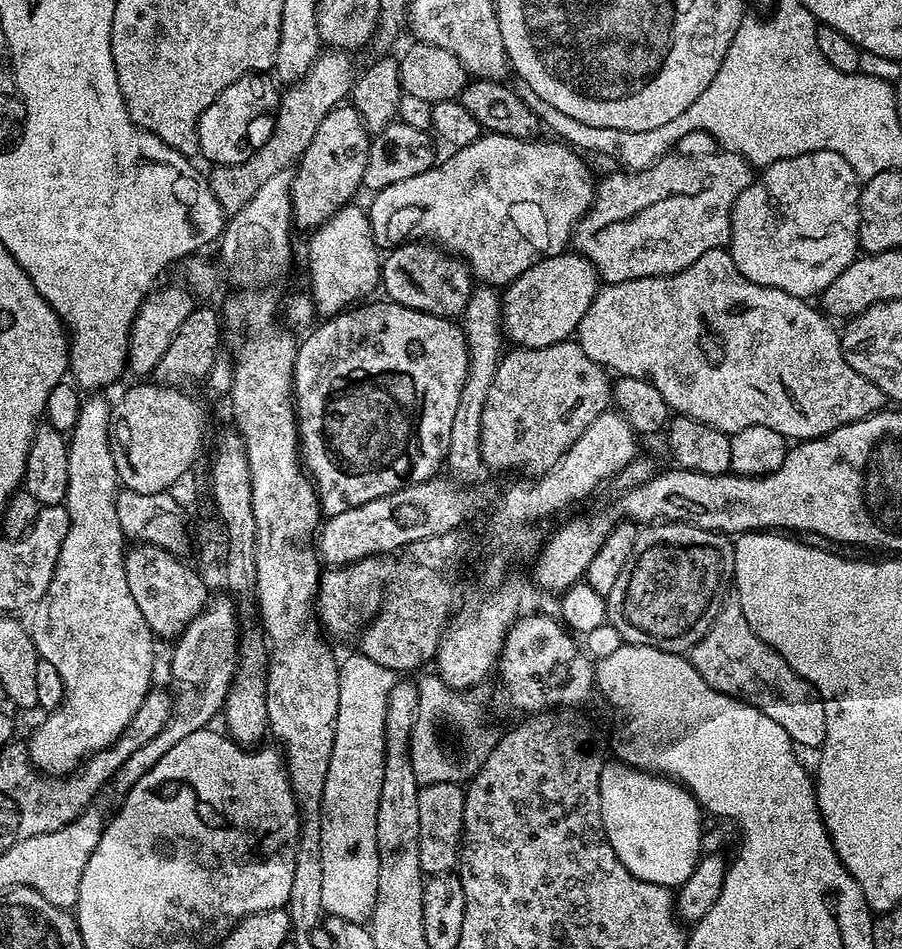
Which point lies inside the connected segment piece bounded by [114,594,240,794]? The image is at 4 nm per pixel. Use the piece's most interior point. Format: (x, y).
(205, 657)

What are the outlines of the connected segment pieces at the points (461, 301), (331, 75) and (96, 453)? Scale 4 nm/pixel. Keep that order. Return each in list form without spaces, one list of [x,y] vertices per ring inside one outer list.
[[[431,242],[397,244],[389,252],[382,260],[380,282],[391,303],[449,318],[463,313],[474,291],[474,277],[459,256]]]
[[[321,51],[310,66],[309,72],[296,83],[289,83],[283,89],[268,141],[254,154],[250,154],[246,162],[221,164],[207,173],[210,190],[214,198],[218,198],[218,206],[222,206],[226,214],[242,210],[265,181],[278,171],[291,169],[297,163],[314,138],[314,132],[321,125],[322,118],[339,105],[344,100],[343,96],[351,90],[352,79],[356,76],[352,59],[347,52]]]
[[[92,394],[92,396],[83,401],[78,414],[78,422],[70,435],[68,441],[68,489],[62,501],[65,508],[68,509],[70,517],[70,530],[66,530],[66,542],[62,542],[62,550],[58,554],[58,562],[54,570],[54,578],[50,582],[50,586],[46,590],[36,607],[31,609],[32,624],[30,623],[30,631],[32,633],[32,641],[36,647],[36,652],[40,656],[41,661],[47,666],[54,666],[58,670],[58,674],[62,678],[62,686],[64,687],[64,700],[54,710],[49,711],[44,717],[45,720],[37,726],[32,732],[32,741],[27,741],[28,756],[32,760],[32,765],[40,769],[45,776],[66,776],[75,768],[79,768],[88,757],[93,756],[98,750],[112,747],[112,743],[120,737],[122,730],[126,730],[126,726],[132,724],[134,714],[138,714],[138,708],[142,706],[142,702],[146,699],[149,692],[153,691],[152,684],[152,667],[156,664],[156,644],[150,626],[146,622],[146,618],[142,618],[142,610],[138,610],[138,602],[134,602],[133,596],[130,595],[130,585],[126,582],[126,566],[124,565],[124,554],[126,551],[126,537],[120,519],[118,518],[118,510],[116,509],[116,494],[121,487],[120,476],[116,472],[114,466],[114,458],[112,457],[112,438],[110,435],[110,425],[112,422],[111,403],[107,404],[103,400],[103,395]]]

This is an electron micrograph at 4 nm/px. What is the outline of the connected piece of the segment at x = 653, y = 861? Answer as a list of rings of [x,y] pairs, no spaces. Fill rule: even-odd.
[[[623,762],[605,763],[600,775],[600,817],[606,838],[618,854],[618,862],[634,874],[634,878],[642,878],[642,882],[654,882],[663,888],[679,889],[680,885],[694,874],[700,855],[700,824],[702,809],[700,803],[692,797],[692,793],[683,784],[669,780],[654,772],[645,772],[643,768],[632,768]]]

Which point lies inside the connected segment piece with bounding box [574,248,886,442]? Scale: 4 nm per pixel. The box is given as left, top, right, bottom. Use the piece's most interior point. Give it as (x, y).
(722, 350)

